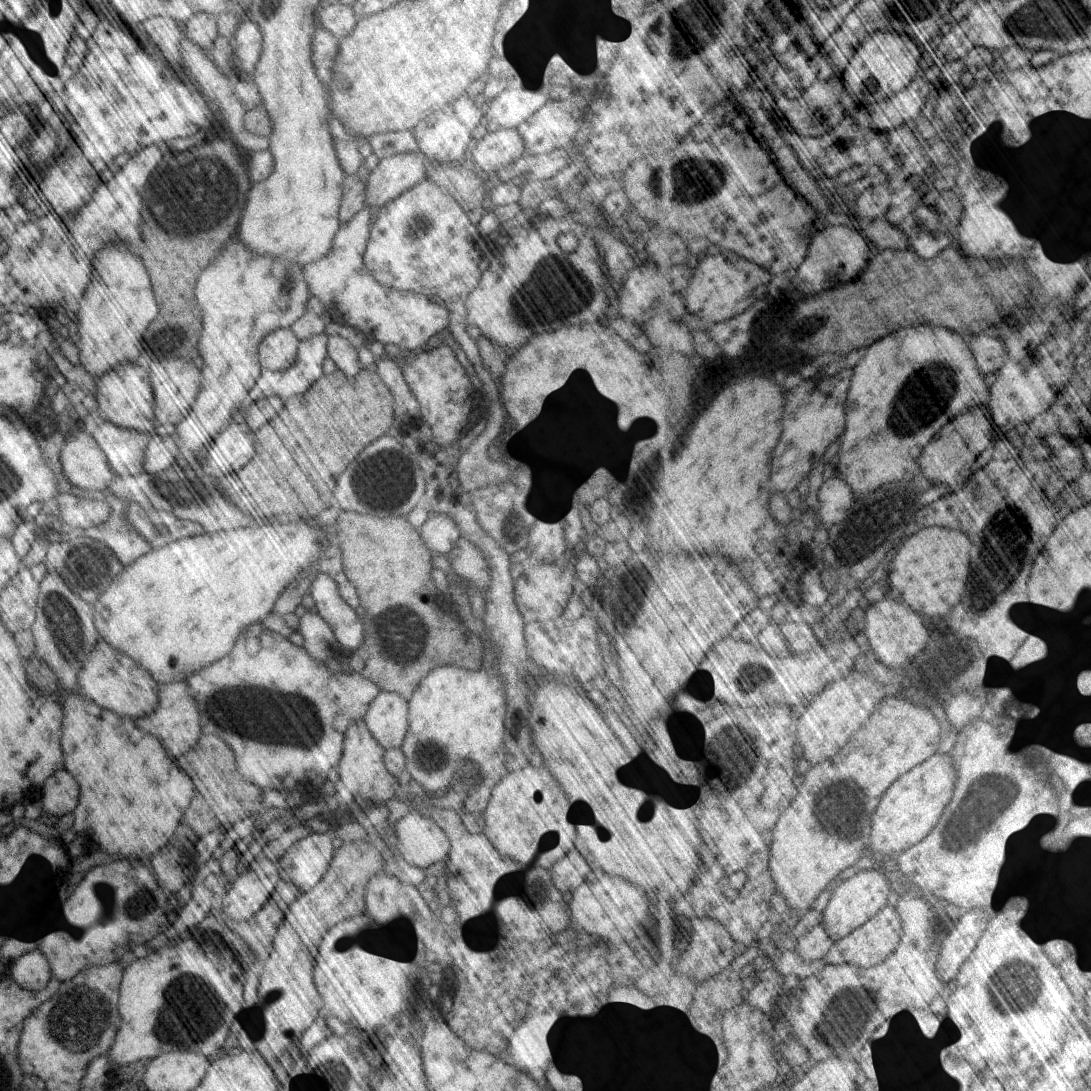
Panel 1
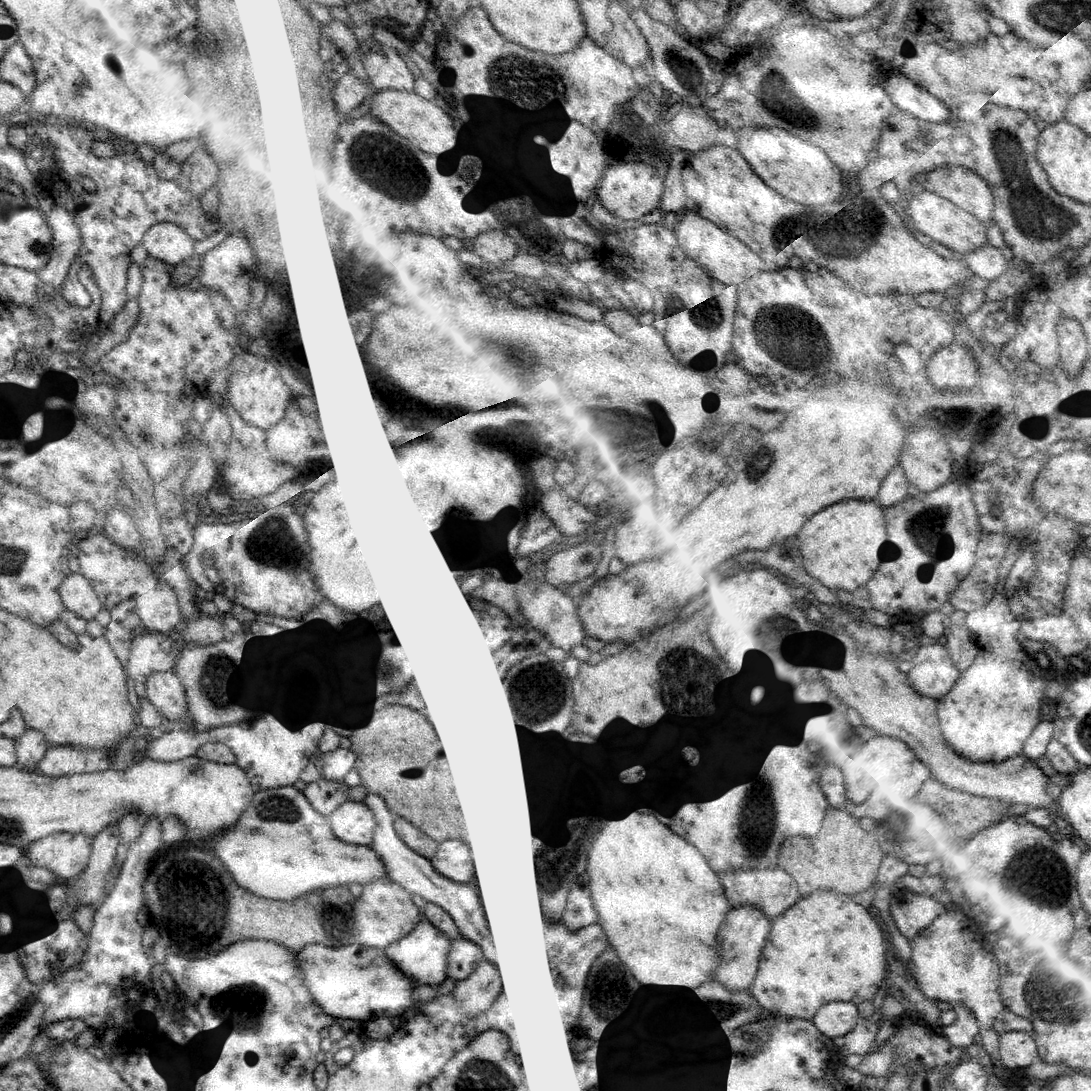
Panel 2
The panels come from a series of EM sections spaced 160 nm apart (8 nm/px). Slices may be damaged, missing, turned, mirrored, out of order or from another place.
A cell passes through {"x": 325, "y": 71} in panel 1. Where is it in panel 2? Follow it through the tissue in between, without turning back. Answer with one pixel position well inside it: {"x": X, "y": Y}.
{"x": 57, "y": 762}

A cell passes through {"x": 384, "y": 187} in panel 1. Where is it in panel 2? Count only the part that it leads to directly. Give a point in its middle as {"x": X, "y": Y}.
{"x": 166, "y": 692}

